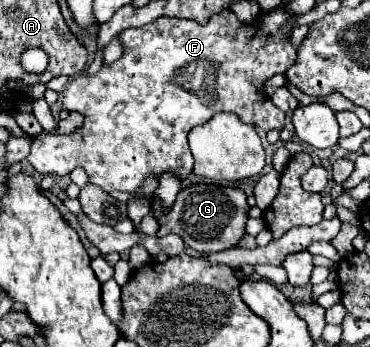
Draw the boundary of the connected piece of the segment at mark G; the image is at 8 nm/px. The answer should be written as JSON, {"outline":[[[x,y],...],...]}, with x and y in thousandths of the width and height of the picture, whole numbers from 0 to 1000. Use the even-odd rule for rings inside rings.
{"outline":[[[522,530],[484,548],[462,599],[441,599],[441,588],[419,571],[408,582],[414,617],[424,628],[430,663],[424,680],[484,674],[495,697],[532,726],[592,726],[614,715],[635,715],[641,697],[662,674],[662,634],[673,628],[668,565],[651,542],[592,536],[592,530]]]}

